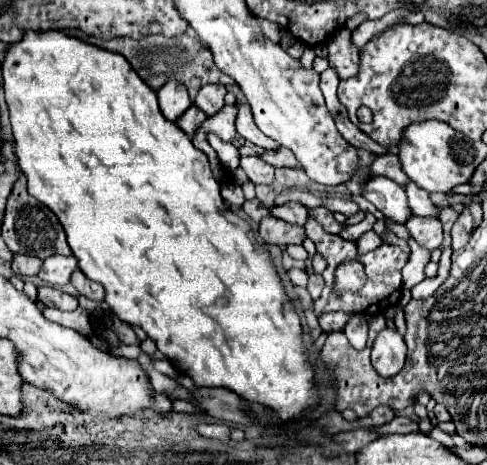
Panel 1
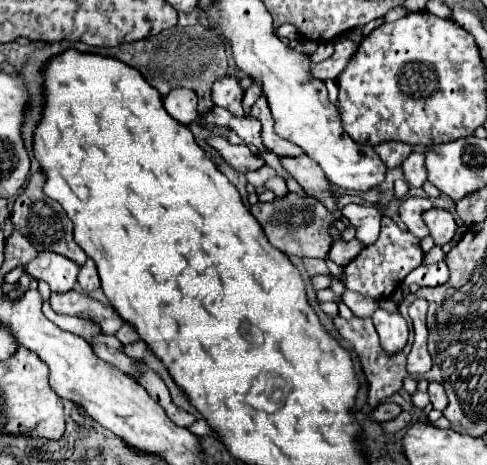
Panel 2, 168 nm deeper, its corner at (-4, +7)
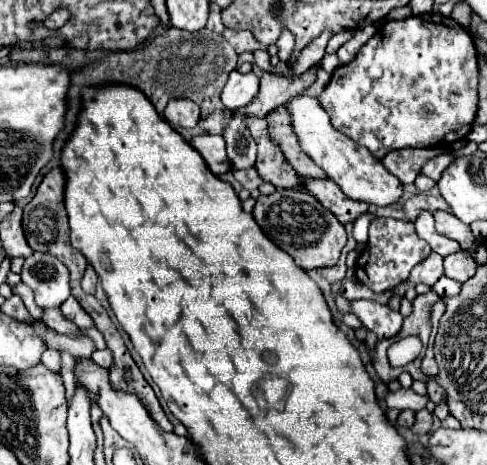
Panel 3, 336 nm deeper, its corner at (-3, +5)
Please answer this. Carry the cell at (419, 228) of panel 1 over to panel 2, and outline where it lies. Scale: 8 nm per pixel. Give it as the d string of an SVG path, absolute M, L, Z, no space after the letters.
M432 208L422 214L422 220L428 226L430 236L436 246L444 246L452 240L454 232L456 232L456 222L450 212L440 210L440 208Z

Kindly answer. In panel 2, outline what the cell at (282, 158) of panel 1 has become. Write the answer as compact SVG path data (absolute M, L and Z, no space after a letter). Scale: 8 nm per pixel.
M300 154L300 156L294 156L294 158L292 156L282 156L280 162L310 196L314 196L322 204L326 204L326 208L330 212L336 210L336 202L330 196L328 180L326 180L322 168L312 158L308 158L306 154Z

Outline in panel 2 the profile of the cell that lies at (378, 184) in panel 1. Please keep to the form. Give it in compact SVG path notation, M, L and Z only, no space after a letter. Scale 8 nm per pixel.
M418 196L404 198L398 208L398 216L414 236L424 238L424 236L428 236L428 232L426 232L426 224L422 224L420 214L430 208L432 208L432 202L428 198L418 198Z

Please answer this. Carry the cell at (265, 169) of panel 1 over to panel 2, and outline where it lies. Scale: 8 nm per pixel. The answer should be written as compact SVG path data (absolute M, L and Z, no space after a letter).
M210 136L210 138L208 138L208 144L210 144L212 148L216 148L216 150L220 152L220 156L222 156L228 164L232 164L238 172L244 172L244 174L246 174L246 172L258 170L258 168L262 168L262 166L266 164L264 158L262 158L260 154L252 154L246 144L234 146L234 144L230 144L228 140L218 138L218 136Z

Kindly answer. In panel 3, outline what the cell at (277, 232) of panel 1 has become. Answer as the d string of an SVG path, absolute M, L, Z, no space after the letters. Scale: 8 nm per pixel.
M275 190L269 196L259 196L253 208L253 218L261 226L261 230L281 248L285 250L297 266L303 270L335 266L341 250L347 242L345 226L337 222L335 214L321 206L317 198L309 192L299 190Z

